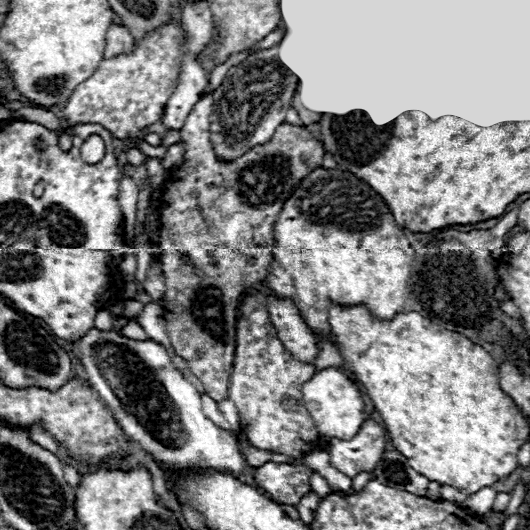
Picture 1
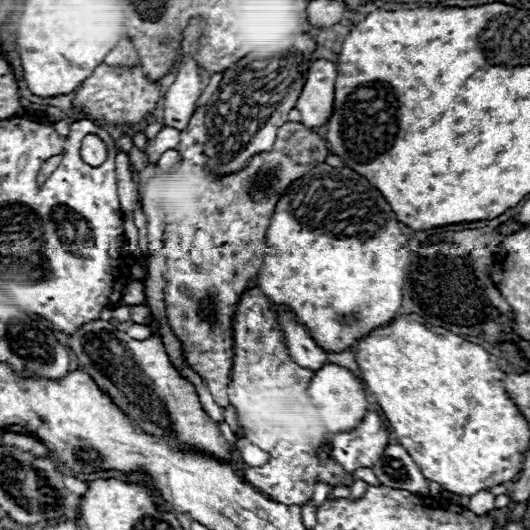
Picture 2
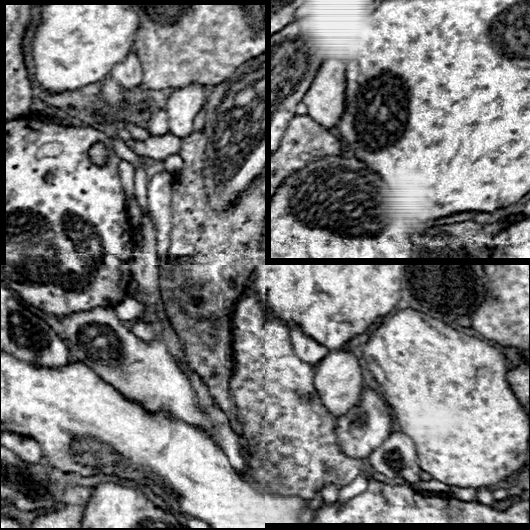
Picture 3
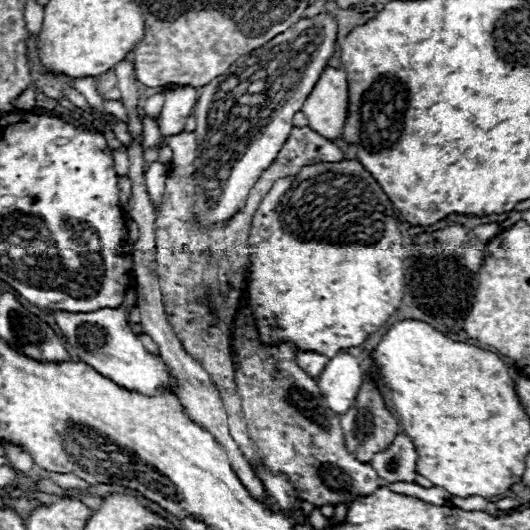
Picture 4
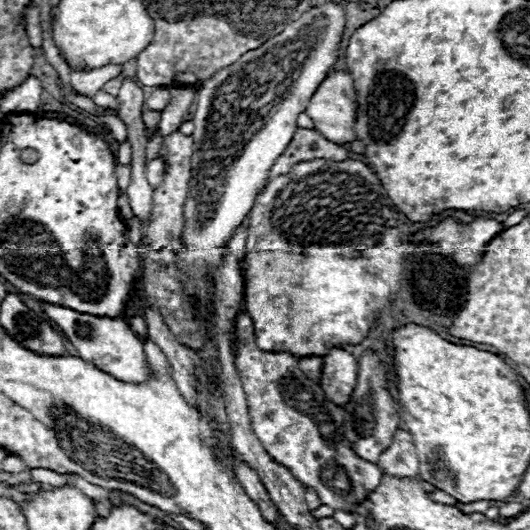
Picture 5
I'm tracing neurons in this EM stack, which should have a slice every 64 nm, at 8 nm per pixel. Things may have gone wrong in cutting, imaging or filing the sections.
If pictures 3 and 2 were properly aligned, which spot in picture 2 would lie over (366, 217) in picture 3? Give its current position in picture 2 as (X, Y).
(361, 224)

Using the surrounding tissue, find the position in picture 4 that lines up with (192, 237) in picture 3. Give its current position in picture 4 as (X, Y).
(187, 232)

